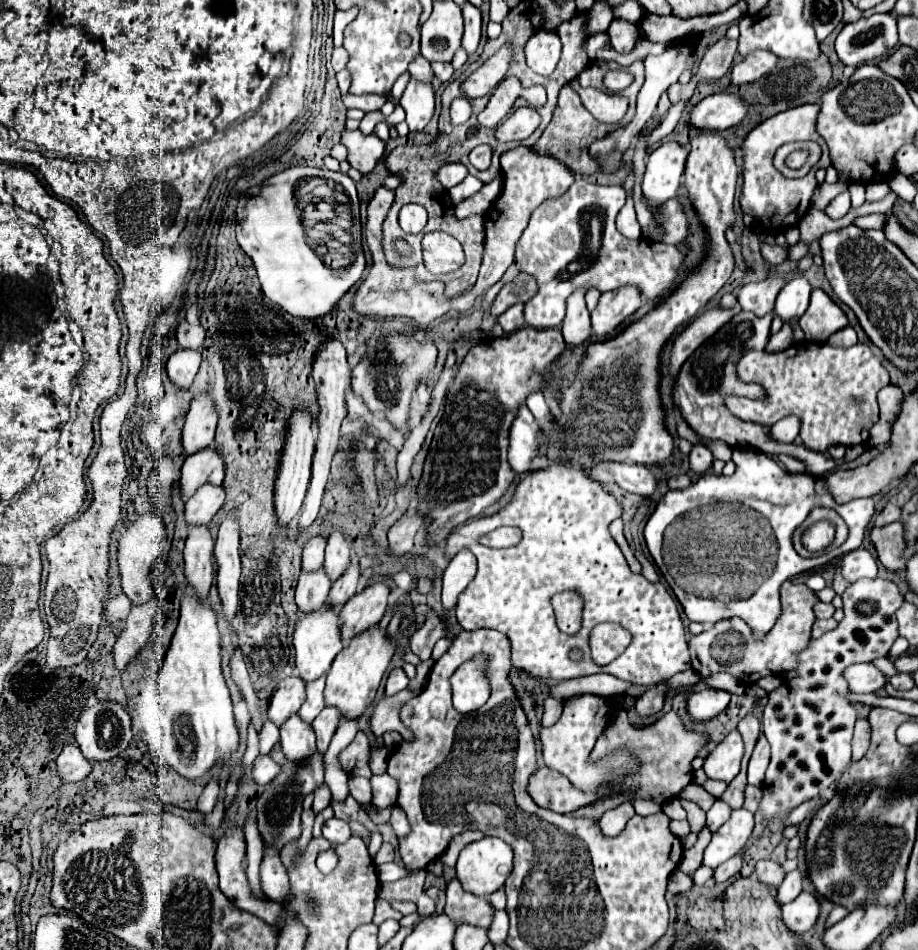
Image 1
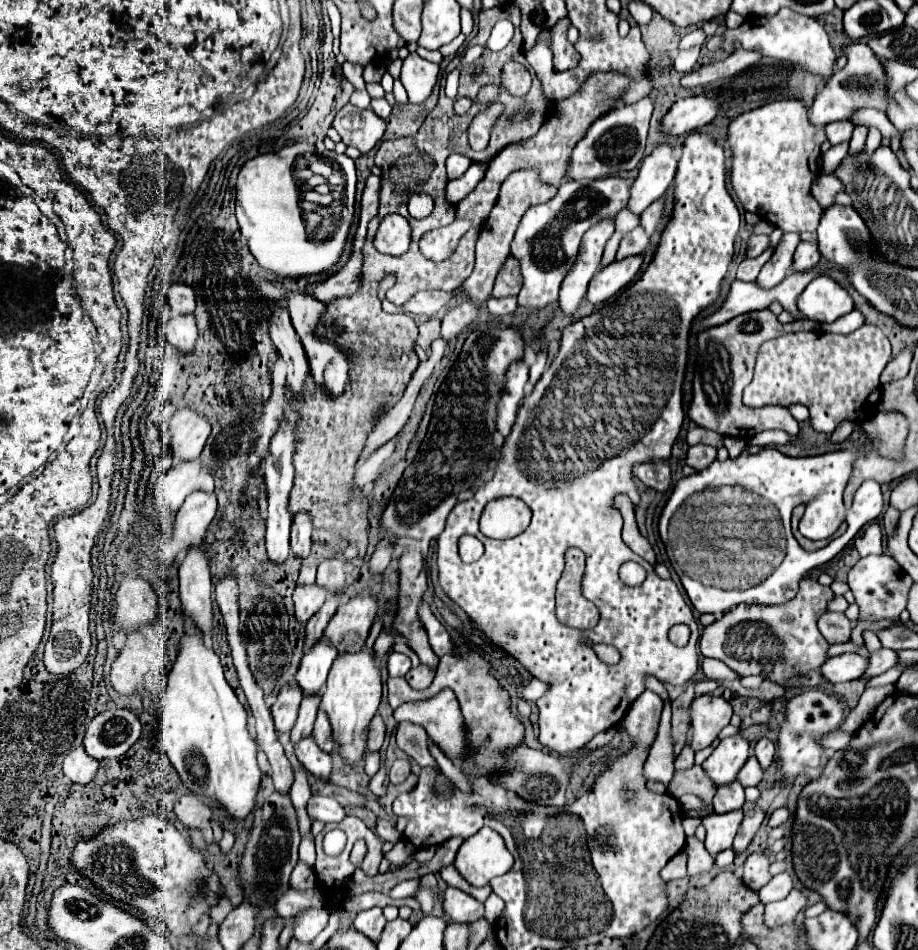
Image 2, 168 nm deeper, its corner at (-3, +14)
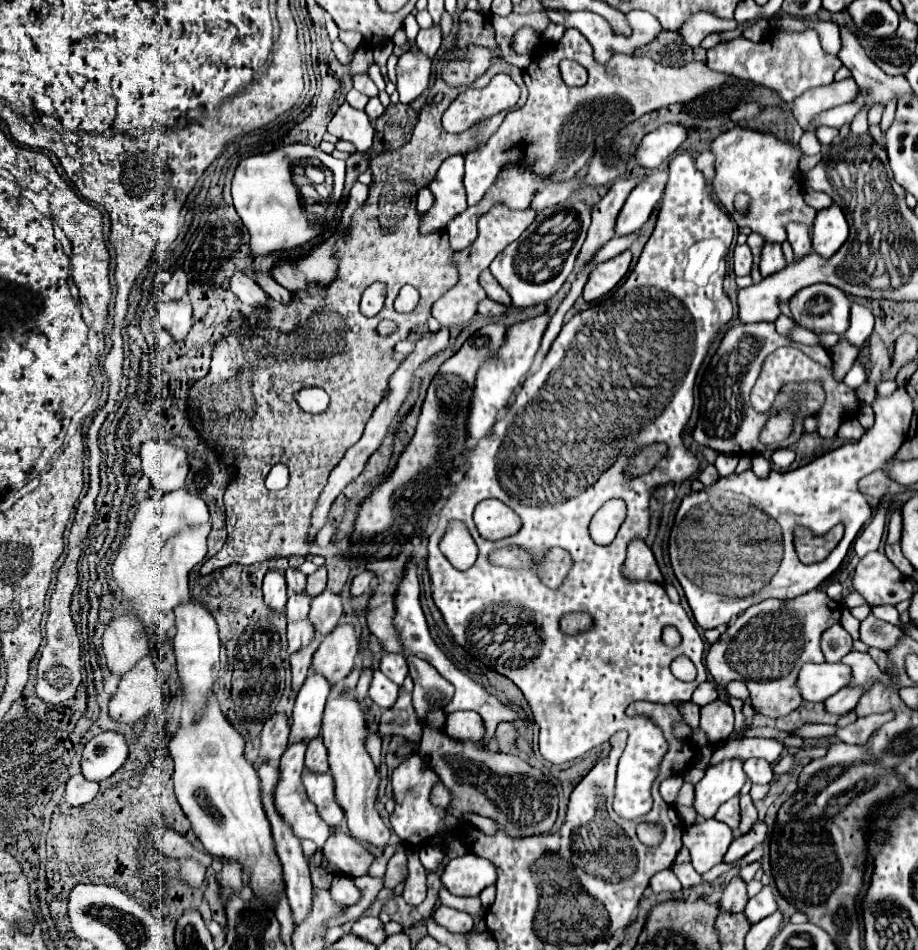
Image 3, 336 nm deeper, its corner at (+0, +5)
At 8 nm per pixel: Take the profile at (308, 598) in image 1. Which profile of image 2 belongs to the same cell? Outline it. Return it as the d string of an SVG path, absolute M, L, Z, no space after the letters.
M297 586L293 592L293 604L295 604L295 618L299 624L307 624L307 620L325 604L327 592L313 586Z

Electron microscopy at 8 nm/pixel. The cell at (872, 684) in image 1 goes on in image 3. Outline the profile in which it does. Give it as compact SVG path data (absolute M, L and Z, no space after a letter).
M808 663L802 667L798 685L806 701L826 701L852 681L852 669L844 663Z

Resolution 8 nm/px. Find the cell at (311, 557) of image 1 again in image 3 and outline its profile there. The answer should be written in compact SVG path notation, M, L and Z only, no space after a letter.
M306 591L296 593L286 603L286 619L288 621L292 621L292 619L304 619L308 615L308 609L310 609L310 597L308 597L308 593Z

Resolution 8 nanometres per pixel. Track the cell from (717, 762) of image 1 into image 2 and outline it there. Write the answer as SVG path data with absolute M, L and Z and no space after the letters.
M735 734L719 742L713 754L703 762L703 770L715 786L731 784L737 780L737 774L747 762L747 758L749 758L749 744L739 734Z

